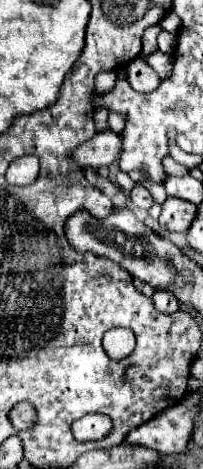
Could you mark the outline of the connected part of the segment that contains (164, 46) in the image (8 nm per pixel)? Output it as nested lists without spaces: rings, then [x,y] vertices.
[[[160,31],[158,49],[164,53],[174,53],[174,47],[176,47],[176,35],[168,33],[168,31]]]

